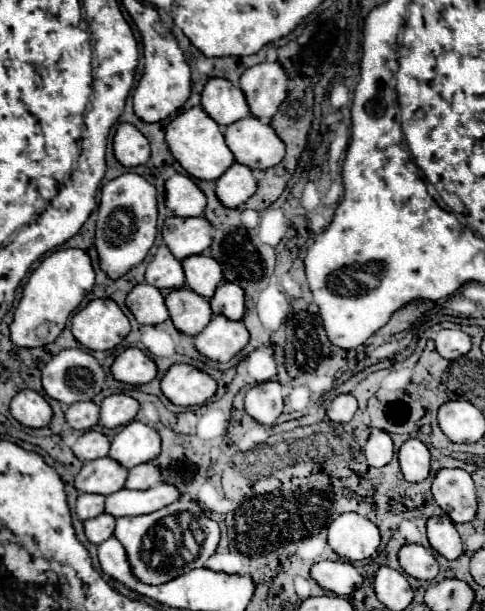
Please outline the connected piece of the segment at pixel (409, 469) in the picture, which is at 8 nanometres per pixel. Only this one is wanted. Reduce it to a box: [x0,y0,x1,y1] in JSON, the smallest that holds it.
[398,439,430,481]

